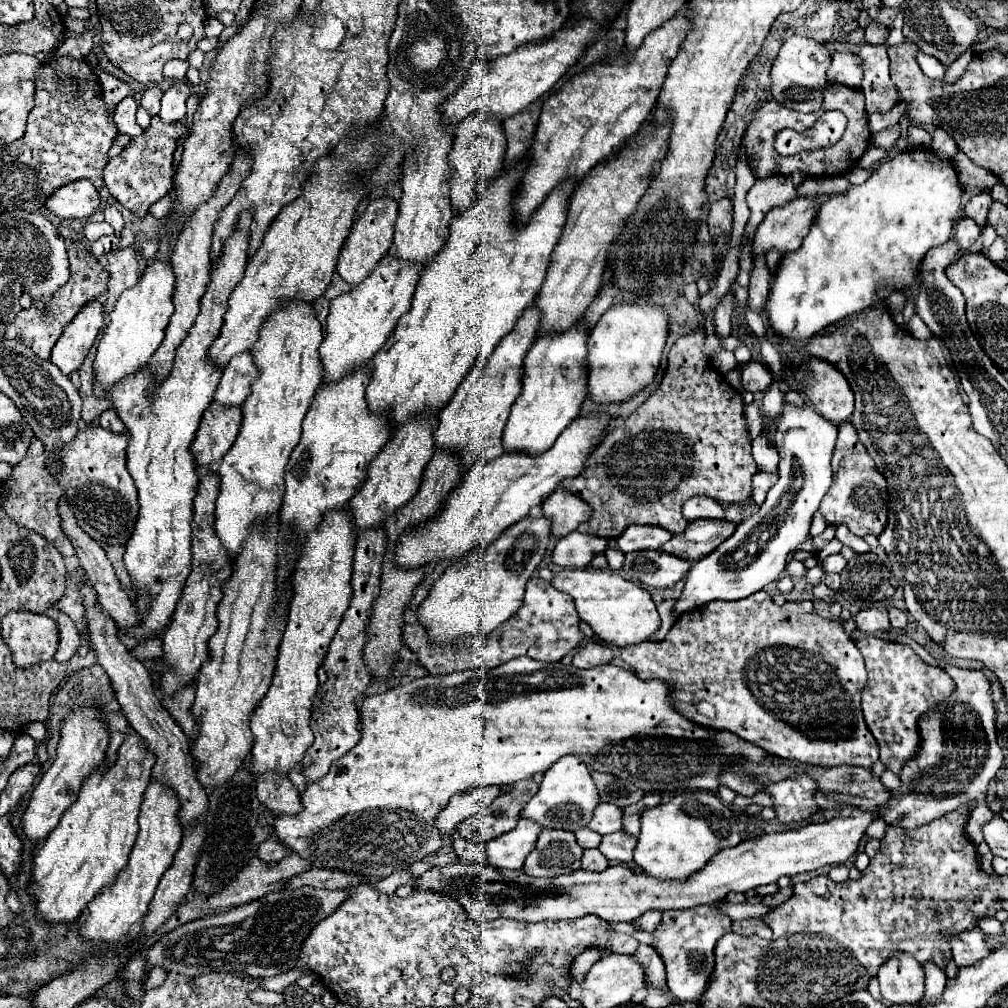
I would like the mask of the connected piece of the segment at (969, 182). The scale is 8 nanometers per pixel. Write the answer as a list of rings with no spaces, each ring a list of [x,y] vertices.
[[[961,150],[953,156],[953,166],[957,168],[959,176],[961,176],[961,184],[965,190],[973,190],[973,188],[991,188],[997,184],[997,178],[983,168],[977,168]]]

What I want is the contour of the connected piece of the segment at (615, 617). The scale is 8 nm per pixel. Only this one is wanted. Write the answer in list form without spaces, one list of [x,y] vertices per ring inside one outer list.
[[[591,568],[561,570],[555,574],[553,584],[557,590],[569,594],[575,600],[579,618],[587,622],[593,628],[593,632],[607,644],[613,644],[617,648],[639,644],[661,628],[661,618],[657,614],[651,594],[645,588],[621,578],[615,572],[609,574],[605,570],[591,570]]]

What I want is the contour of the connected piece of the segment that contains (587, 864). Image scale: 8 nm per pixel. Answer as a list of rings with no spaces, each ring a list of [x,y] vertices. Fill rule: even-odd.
[[[583,850],[583,868],[591,872],[601,872],[609,866],[609,860],[599,850]]]

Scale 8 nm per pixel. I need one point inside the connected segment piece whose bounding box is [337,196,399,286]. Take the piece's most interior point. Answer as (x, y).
(371, 236)

